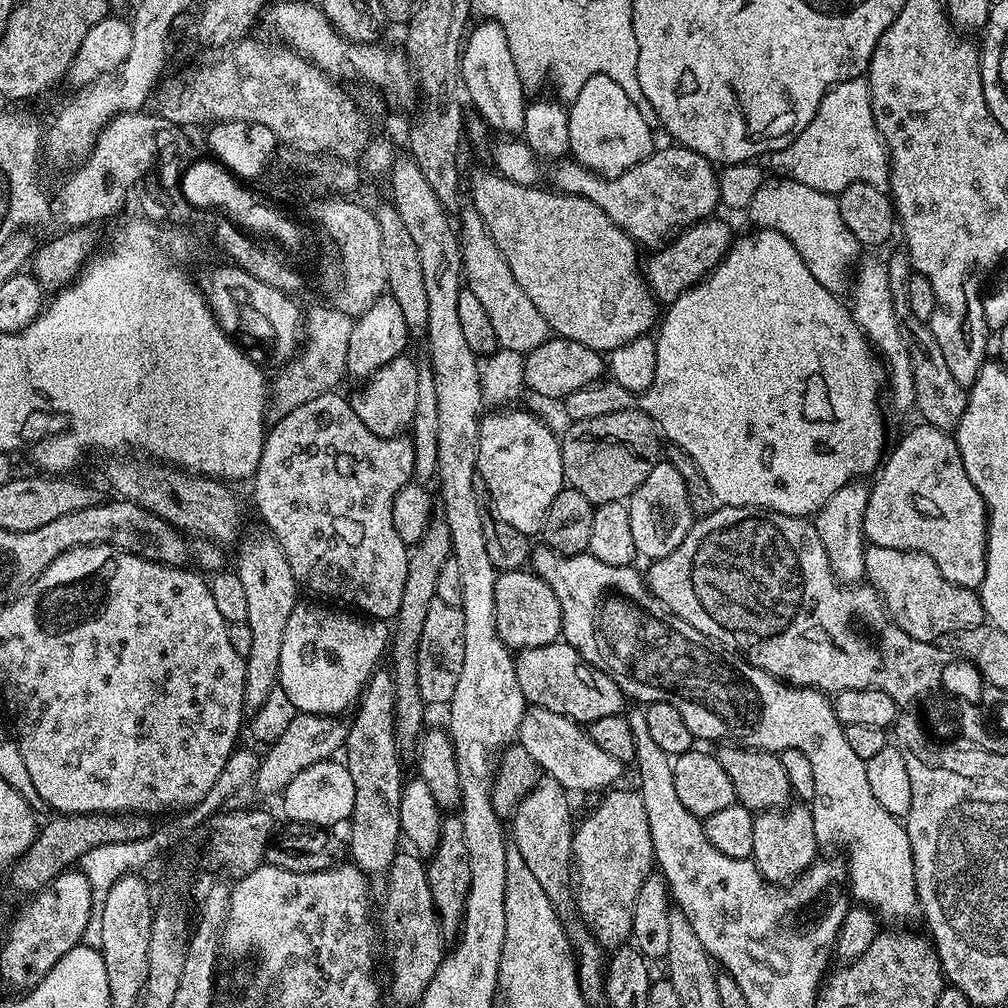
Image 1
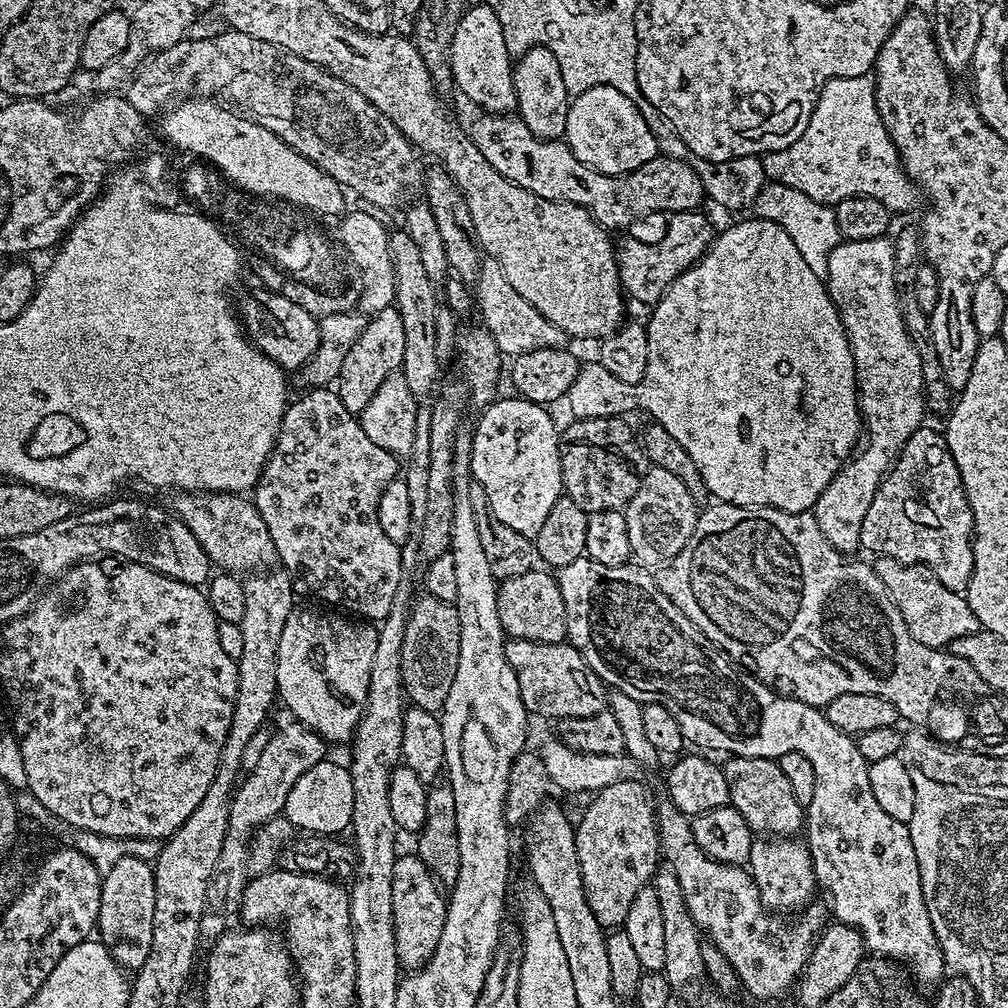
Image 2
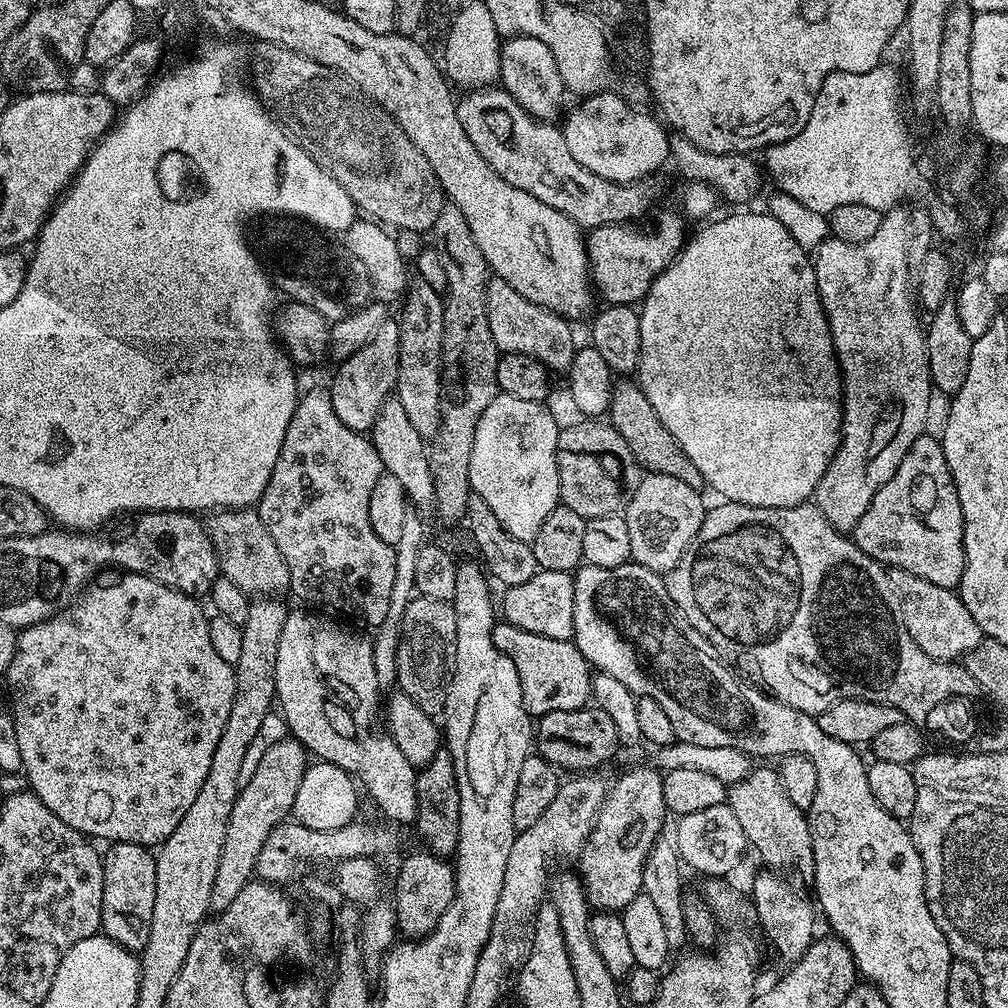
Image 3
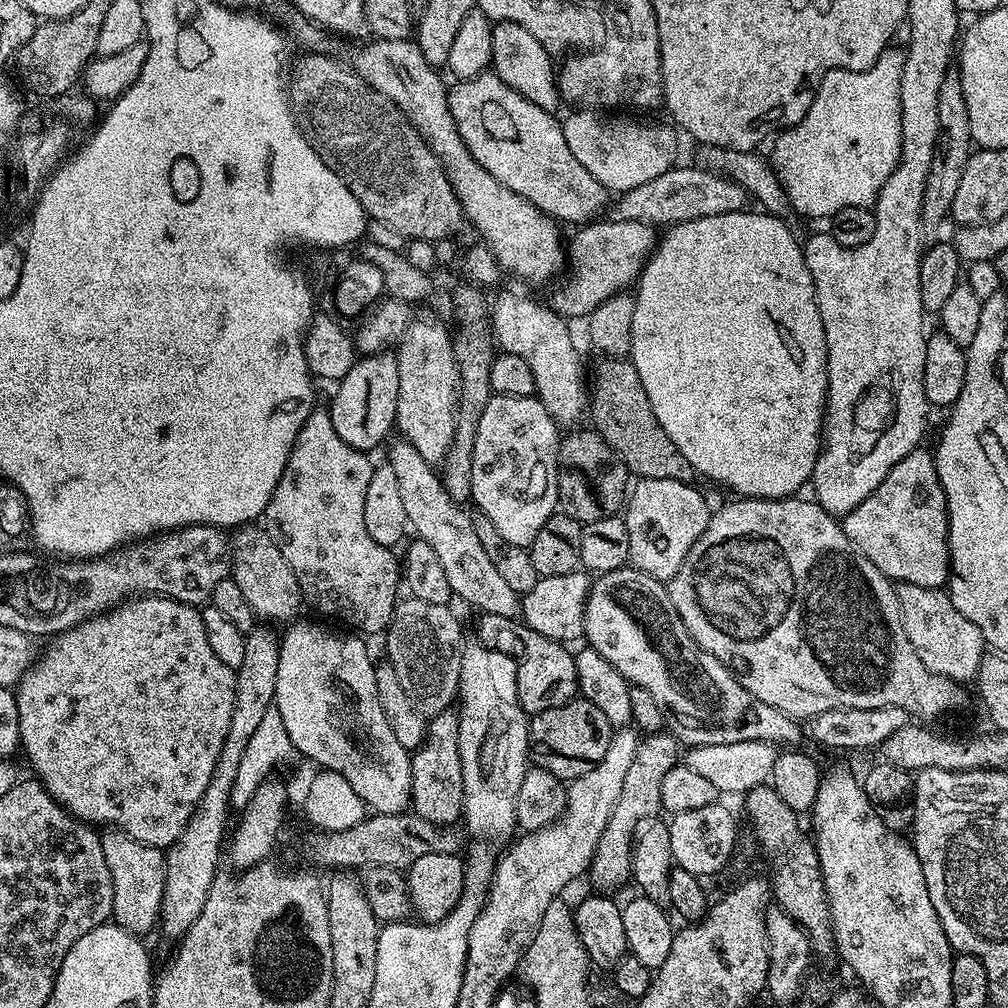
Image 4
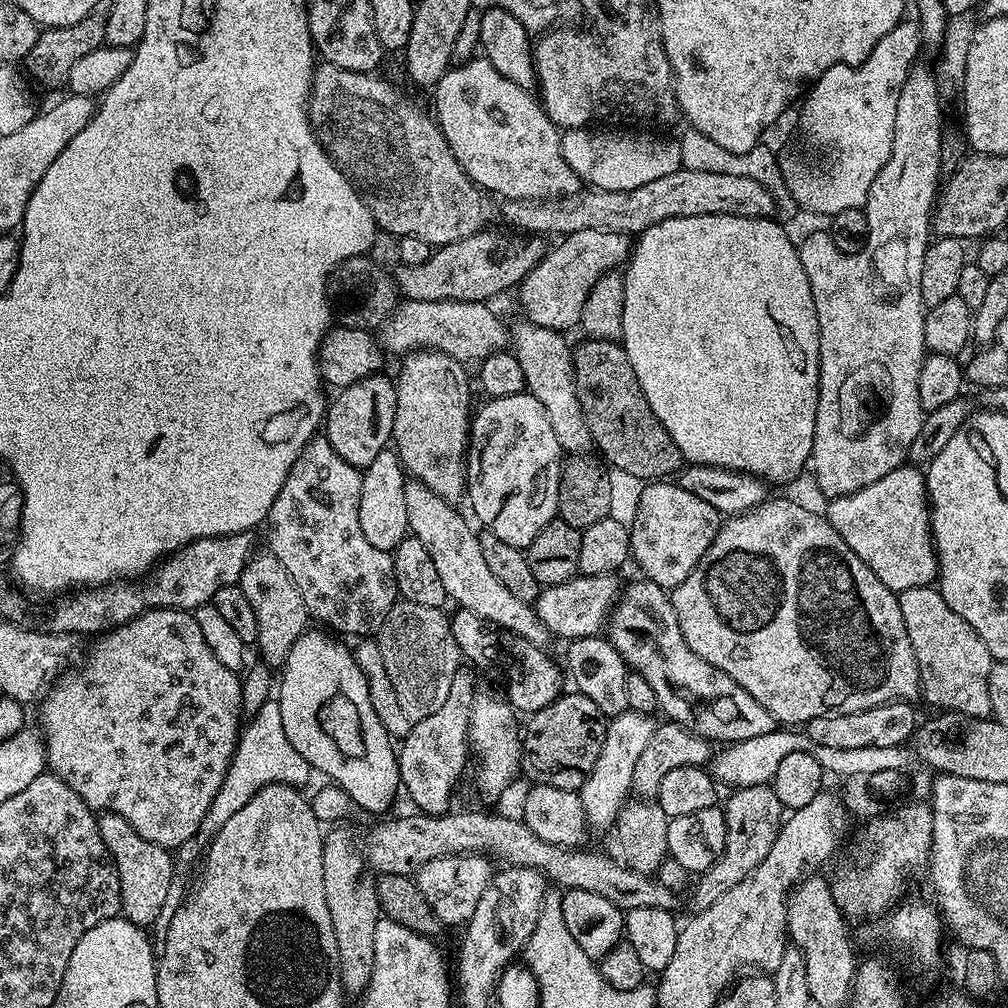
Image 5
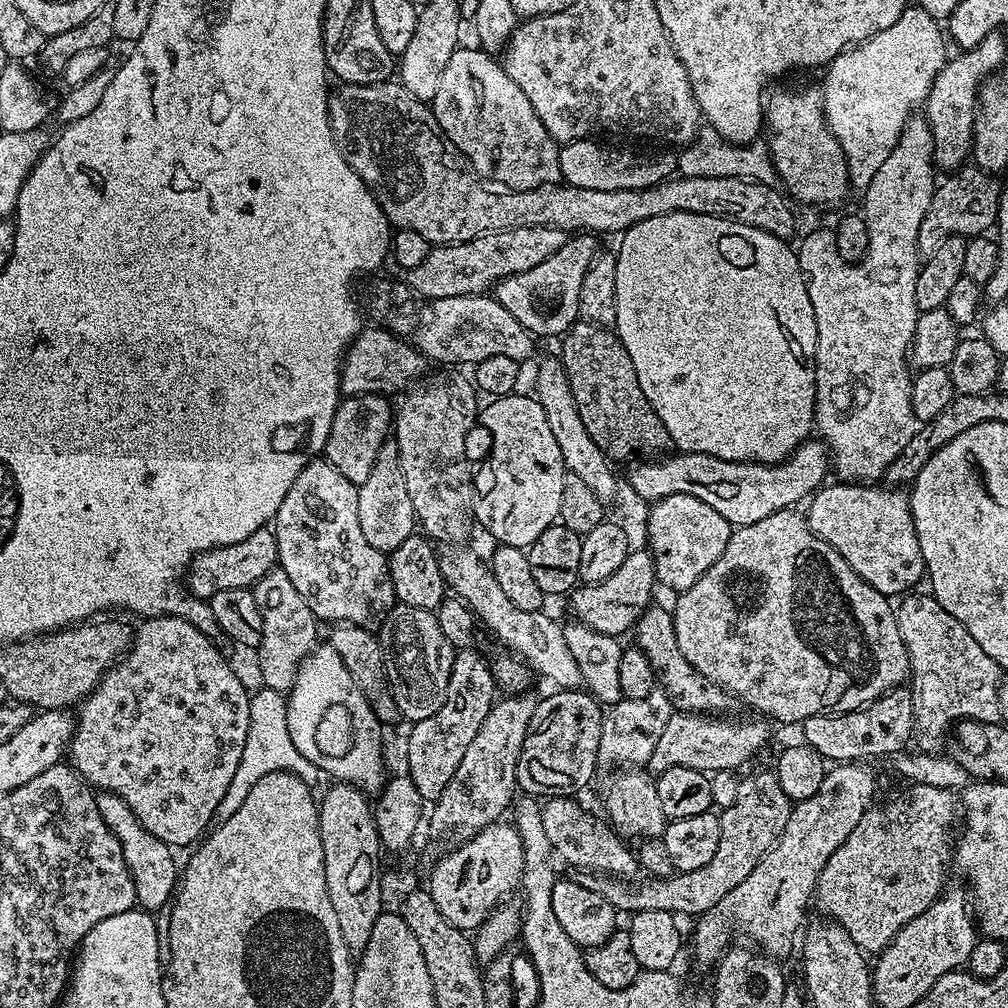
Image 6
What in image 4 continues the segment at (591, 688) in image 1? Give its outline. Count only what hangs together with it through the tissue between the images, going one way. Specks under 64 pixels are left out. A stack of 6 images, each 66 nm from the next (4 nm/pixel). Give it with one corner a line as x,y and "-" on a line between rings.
483,613
476,624
476,632
479,643
486,648
492,648
495,652
501,652
516,663
516,685
518,686
518,702
524,707
525,712
535,714
542,710
550,710
554,706
562,706
566,702
577,699
578,674
576,673
576,657
570,651
567,652
563,643
546,638
534,630
530,630
527,624
517,622
515,619
502,614

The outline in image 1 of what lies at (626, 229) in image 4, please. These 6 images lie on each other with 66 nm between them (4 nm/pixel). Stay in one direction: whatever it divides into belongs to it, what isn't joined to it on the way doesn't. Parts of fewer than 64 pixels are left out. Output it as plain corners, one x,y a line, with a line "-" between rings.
709,218
673,235
663,246
657,247
652,257
647,257
642,271
648,281
648,288
661,305
673,304
686,290
701,284
724,260
725,254
732,248
734,235
732,228
724,220

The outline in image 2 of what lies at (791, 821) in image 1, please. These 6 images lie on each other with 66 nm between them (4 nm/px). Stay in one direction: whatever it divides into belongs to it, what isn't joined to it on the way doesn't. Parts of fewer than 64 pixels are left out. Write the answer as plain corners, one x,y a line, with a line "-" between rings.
777,836
753,839
746,868
756,883
764,907
776,914
795,913
804,908
813,899
812,891
818,888
810,850
800,838

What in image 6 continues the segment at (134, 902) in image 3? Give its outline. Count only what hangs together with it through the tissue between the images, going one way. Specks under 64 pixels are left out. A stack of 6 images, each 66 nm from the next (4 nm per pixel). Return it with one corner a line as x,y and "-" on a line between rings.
100,792
97,795
98,814
110,826
114,838
118,838
118,844
122,846
122,854
126,858
126,864
130,870
130,878
134,882
134,894
136,903
145,912
159,913
159,908
173,899
178,887
178,864
176,868
176,856
171,844
162,842
162,838
154,838
138,818
134,818
134,810
118,794
113,792

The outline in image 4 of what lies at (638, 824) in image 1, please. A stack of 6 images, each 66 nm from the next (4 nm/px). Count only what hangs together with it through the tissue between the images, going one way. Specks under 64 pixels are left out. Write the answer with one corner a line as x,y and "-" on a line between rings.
667,731
645,735
637,743
634,762
630,762
626,782
622,782
622,794
618,794
610,822
606,822
606,830
602,830
602,838
598,838
598,846
592,855
590,877
596,887
593,889
612,890
608,888
620,888
632,880
632,840
636,837
636,824
642,819
655,817
661,811
662,778
670,774
681,756
681,741

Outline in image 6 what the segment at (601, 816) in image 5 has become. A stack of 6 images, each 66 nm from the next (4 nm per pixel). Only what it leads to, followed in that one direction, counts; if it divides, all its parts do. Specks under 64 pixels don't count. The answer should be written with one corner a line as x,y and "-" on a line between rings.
662,690
646,694
646,698
621,699
611,705
605,711
602,722
602,742
598,750
599,767
612,768
615,764
647,765
650,754
654,754
654,746
658,746
658,738
662,738
662,730
666,730
666,722
670,722
673,711
672,699

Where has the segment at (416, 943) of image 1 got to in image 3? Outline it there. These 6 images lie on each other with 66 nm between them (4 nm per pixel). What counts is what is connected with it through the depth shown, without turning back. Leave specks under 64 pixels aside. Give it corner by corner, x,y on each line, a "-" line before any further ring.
419,850
408,856
396,872
396,922
401,933
408,938
423,938
436,928
446,906
456,896
456,873
447,859

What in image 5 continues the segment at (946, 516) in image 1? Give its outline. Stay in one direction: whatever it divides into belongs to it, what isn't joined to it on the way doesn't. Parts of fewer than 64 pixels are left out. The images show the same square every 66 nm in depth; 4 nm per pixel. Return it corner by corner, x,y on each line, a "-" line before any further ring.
898,467
886,474
886,478
854,494
831,497
827,504
830,526
834,526
842,542
846,542
846,546
850,546
850,550
878,574
882,586
899,594
911,588
927,588
937,579
928,482
919,467

